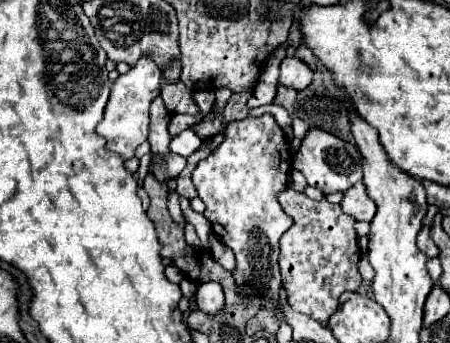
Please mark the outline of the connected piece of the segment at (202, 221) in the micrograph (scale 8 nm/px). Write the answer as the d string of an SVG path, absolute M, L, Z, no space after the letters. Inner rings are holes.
M179 195L179 202L182 213L184 214L187 222L192 224L196 230L196 233L201 241L201 246L207 251L211 252L208 244L208 236L212 231L210 222L206 219L203 213L197 213L190 207L190 201Z

